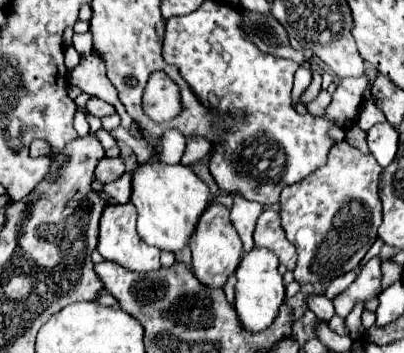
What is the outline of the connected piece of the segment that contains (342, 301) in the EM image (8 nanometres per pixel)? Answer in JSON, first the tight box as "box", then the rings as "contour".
{"box":[334,257,382,317],"contour":[[[374,257],[366,263],[366,267],[360,271],[356,281],[334,299],[334,309],[336,315],[346,317],[352,307],[362,301],[366,303],[368,299],[374,299],[382,293],[382,271],[380,271],[380,257]]]}

